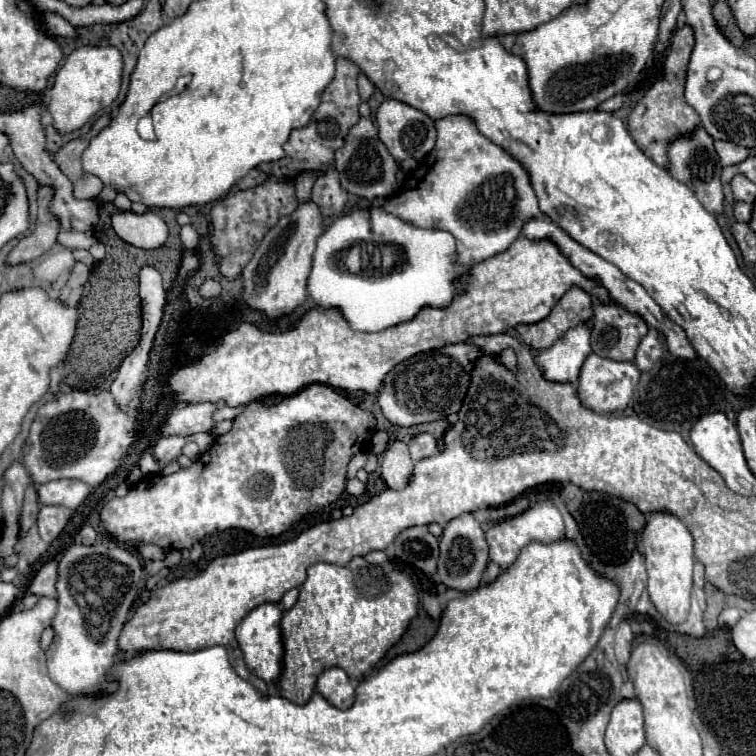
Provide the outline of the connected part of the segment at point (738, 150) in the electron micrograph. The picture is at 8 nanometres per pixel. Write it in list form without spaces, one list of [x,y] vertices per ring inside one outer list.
[[[715,141],[715,151],[719,155],[719,161],[723,167],[737,165],[749,157],[749,149],[741,147],[733,141]]]

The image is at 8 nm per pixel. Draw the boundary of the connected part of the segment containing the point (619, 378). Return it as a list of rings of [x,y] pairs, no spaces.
[[[591,353],[579,373],[579,385],[577,385],[579,399],[583,401],[583,405],[587,409],[595,409],[595,413],[623,411],[639,383],[639,375],[641,375],[641,371],[635,367],[635,363],[611,361],[611,359],[603,359],[603,357]]]

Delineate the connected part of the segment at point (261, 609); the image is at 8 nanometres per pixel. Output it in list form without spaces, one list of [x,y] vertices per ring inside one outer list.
[[[263,603],[255,607],[235,629],[239,647],[243,651],[245,663],[249,671],[261,677],[267,685],[279,683],[281,669],[283,669],[283,633],[281,633],[281,617],[283,609],[277,603]]]

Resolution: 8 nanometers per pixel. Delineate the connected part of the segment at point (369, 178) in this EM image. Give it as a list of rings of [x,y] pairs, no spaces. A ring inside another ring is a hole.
[[[361,117],[357,125],[349,129],[349,135],[345,139],[343,149],[335,153],[335,169],[341,177],[341,185],[345,191],[363,197],[363,199],[375,199],[375,197],[389,197],[397,191],[397,171],[399,165],[387,151],[387,147],[377,137],[377,127],[369,117]]]

